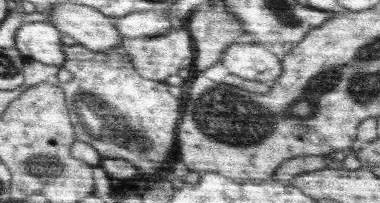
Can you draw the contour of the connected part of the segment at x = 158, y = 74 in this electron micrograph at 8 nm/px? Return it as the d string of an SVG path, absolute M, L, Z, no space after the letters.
M180 23L176 24L175 28L168 30L164 35L141 38L123 37L121 46L131 56L131 62L135 66L135 70L144 79L164 82L170 75L176 75L180 69L188 67L192 61L195 61L194 51L192 51L193 39L190 39L190 36L188 30L182 28L182 23Z

